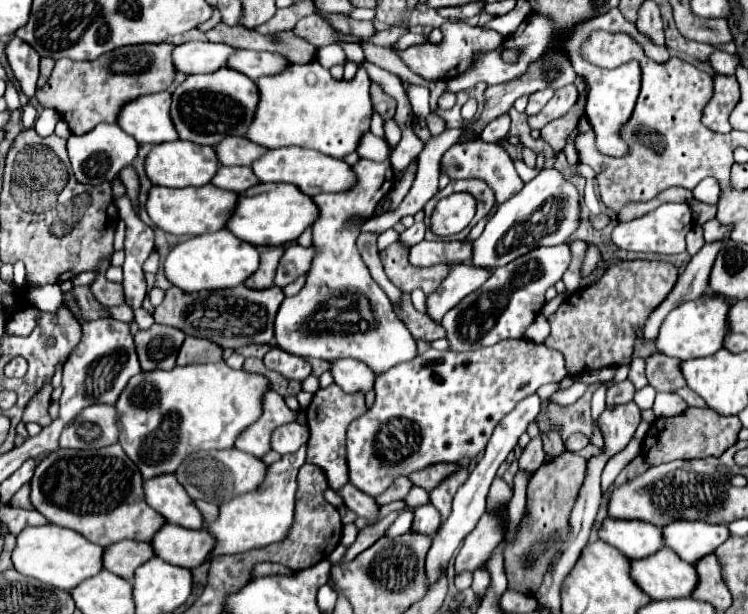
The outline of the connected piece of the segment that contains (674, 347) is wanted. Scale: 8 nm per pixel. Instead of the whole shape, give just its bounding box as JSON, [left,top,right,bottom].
[657,292,731,360]

